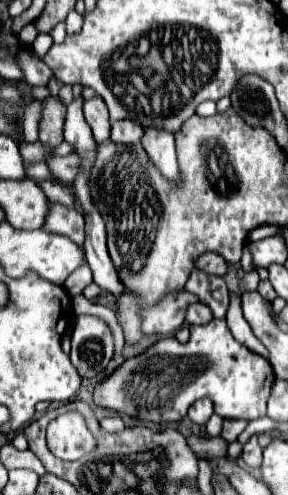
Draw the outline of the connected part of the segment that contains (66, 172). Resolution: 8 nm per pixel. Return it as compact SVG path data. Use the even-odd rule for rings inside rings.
M70 153L66 157L52 157L48 163L50 171L66 183L72 183L74 177L78 177L78 165L80 165L78 153Z

